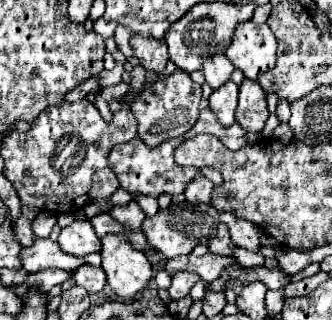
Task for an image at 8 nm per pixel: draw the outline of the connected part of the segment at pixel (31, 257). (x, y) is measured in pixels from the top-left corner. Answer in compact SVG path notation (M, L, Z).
M36 238L30 248L22 248L20 260L28 274L46 268L62 268L66 272L76 272L82 264L86 264L84 258L68 256L66 252L62 252L58 242L52 242L50 238Z

